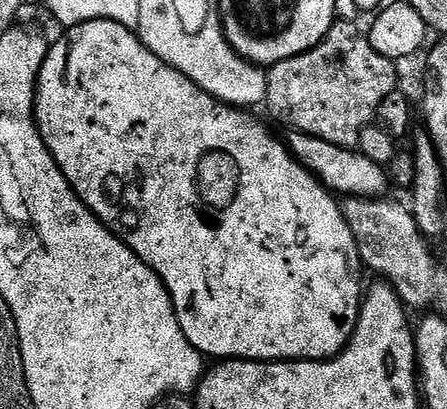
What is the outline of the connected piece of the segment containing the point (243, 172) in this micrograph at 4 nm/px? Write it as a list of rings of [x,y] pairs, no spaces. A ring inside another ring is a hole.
[[[92,19],[90,22],[81,22],[77,26],[73,26],[67,30],[69,39],[61,38],[53,47],[48,47],[47,53],[44,55],[41,63],[41,72],[37,75],[37,86],[35,89],[35,119],[37,122],[37,130],[41,133],[41,139],[47,144],[47,148],[51,152],[51,156],[59,164],[59,168],[63,172],[63,176],[71,184],[71,188],[79,196],[79,200],[83,200],[83,204],[93,215],[102,222],[104,226],[111,231],[119,240],[123,240],[123,244],[127,244],[135,252],[135,256],[139,256],[139,260],[143,260],[151,269],[160,276],[163,284],[167,288],[167,292],[173,301],[173,311],[179,320],[179,328],[183,328],[183,336],[187,336],[187,340],[191,340],[191,344],[206,359],[212,360],[252,360],[254,362],[320,362],[326,358],[332,358],[341,353],[345,348],[346,342],[353,335],[353,328],[350,323],[356,319],[359,313],[359,303],[363,297],[363,285],[361,286],[360,270],[363,270],[363,263],[358,257],[355,236],[352,234],[351,228],[342,212],[342,205],[333,199],[334,195],[330,193],[327,187],[304,166],[299,159],[294,158],[292,152],[286,146],[281,138],[277,139],[259,119],[255,113],[245,108],[230,106],[225,102],[221,102],[217,98],[213,98],[207,92],[203,91],[195,83],[192,82],[181,71],[171,68],[163,60],[159,60],[159,56],[155,56],[155,52],[148,50],[137,37],[132,29],[125,27],[121,23],[112,22],[111,19]]]

